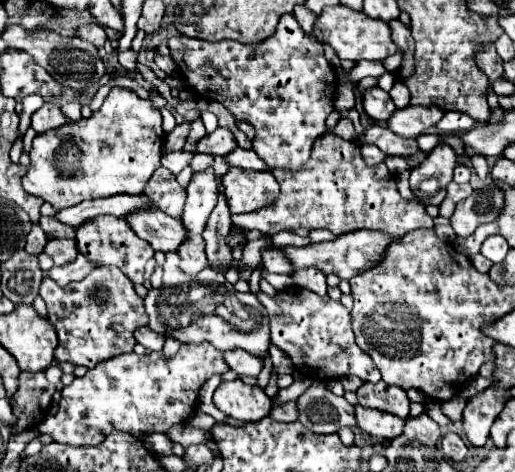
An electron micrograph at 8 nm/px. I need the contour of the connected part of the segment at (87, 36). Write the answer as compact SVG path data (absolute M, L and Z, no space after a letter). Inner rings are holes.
M81 26L81 30L77 30L75 36L85 42L91 42L97 48L103 46L105 38L107 38L107 34L105 34L105 30L101 30L101 26Z

